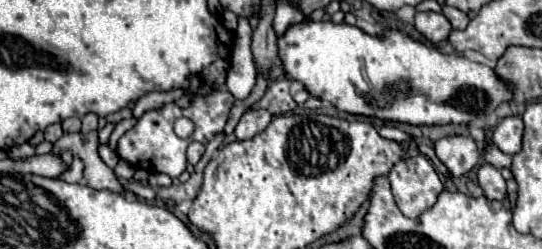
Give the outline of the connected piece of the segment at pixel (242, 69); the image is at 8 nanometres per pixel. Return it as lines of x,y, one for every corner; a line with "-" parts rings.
239,19
235,49
231,55
231,69
227,73
227,89
235,99
245,99
255,85
255,63
251,55
251,27
247,19

